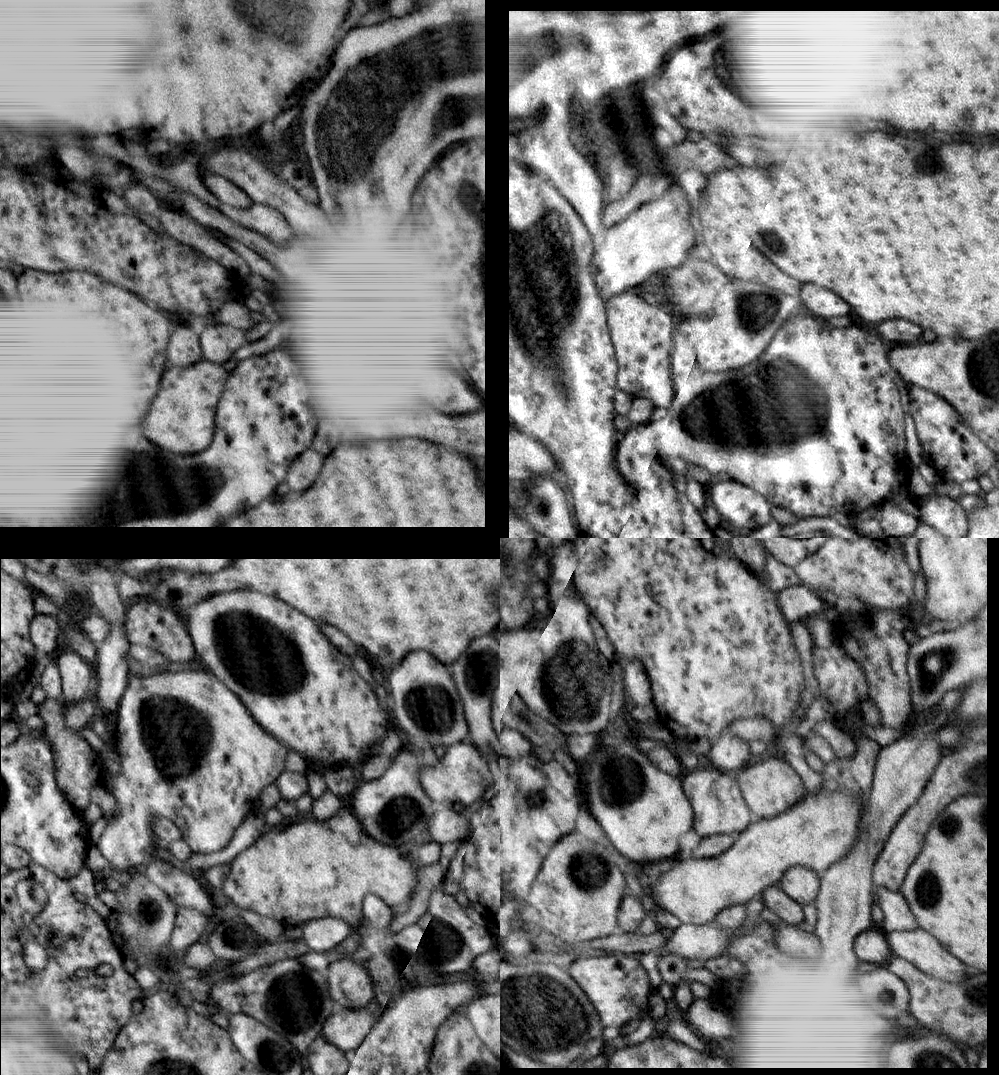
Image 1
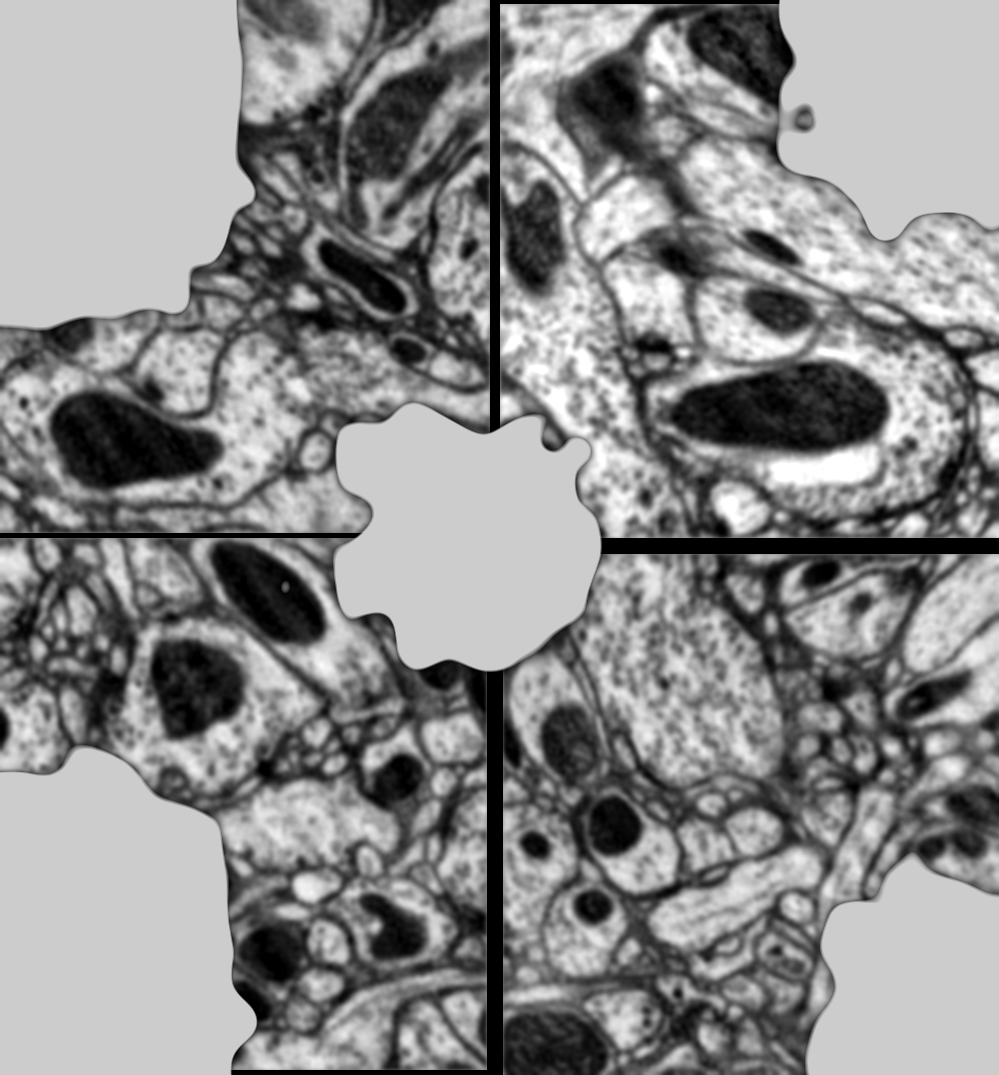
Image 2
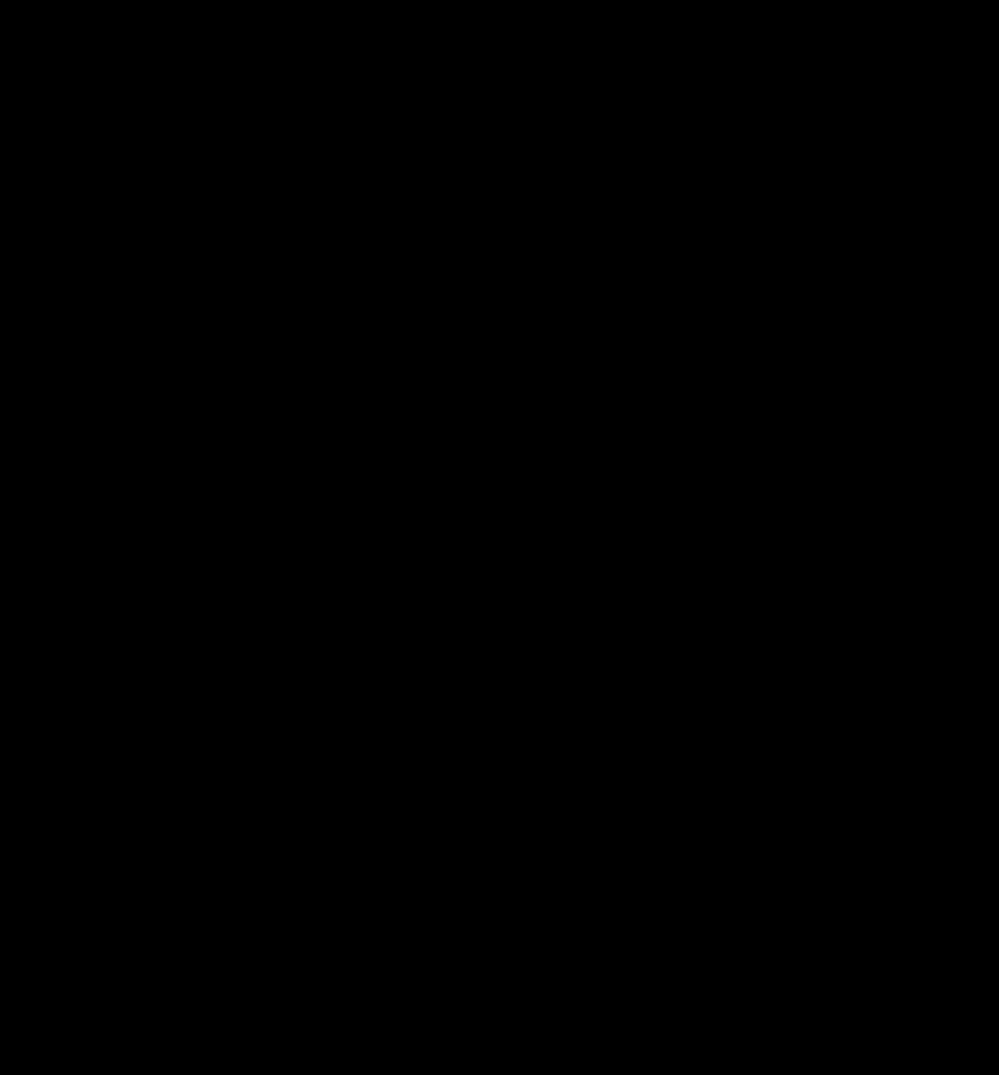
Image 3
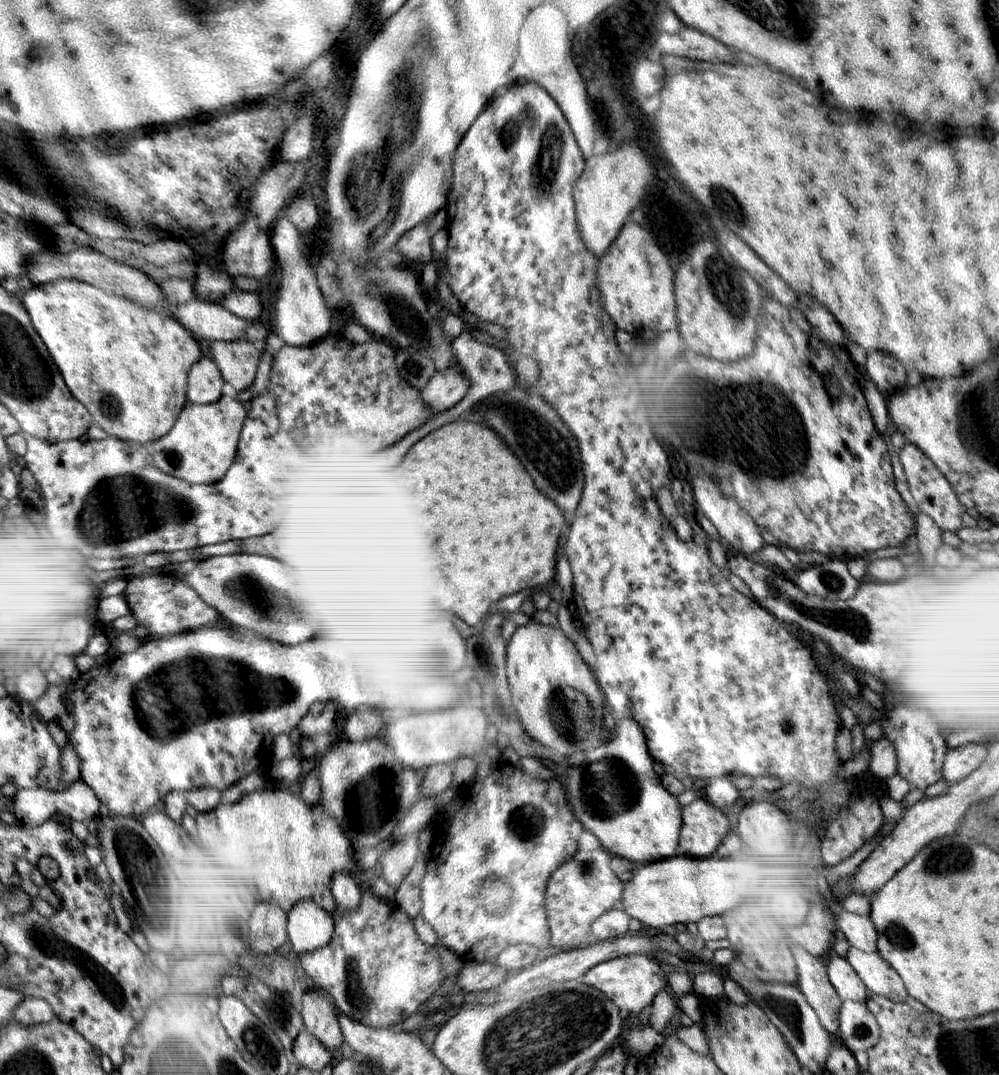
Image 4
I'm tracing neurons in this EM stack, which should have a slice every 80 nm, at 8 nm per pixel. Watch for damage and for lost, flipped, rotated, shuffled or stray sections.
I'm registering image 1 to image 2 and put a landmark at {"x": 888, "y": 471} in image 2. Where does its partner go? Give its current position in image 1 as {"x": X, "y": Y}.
{"x": 849, "y": 468}

